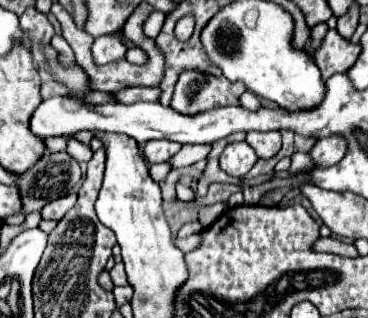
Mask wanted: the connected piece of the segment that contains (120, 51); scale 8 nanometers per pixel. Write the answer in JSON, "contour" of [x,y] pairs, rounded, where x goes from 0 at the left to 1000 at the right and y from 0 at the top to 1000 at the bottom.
{"contour":[[[299,104],[299,110],[277,110],[255,123],[250,142],[250,186],[261,192],[261,204],[288,204],[321,186],[337,186],[342,148],[326,129],[321,104]]]}

